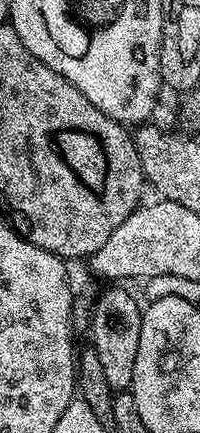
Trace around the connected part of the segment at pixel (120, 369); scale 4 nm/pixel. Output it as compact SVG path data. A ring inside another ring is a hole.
M108 286L92 308L92 340L90 347L98 350L106 382L114 390L128 390L134 379L134 358L138 358L138 334L142 334L142 304L124 286Z

